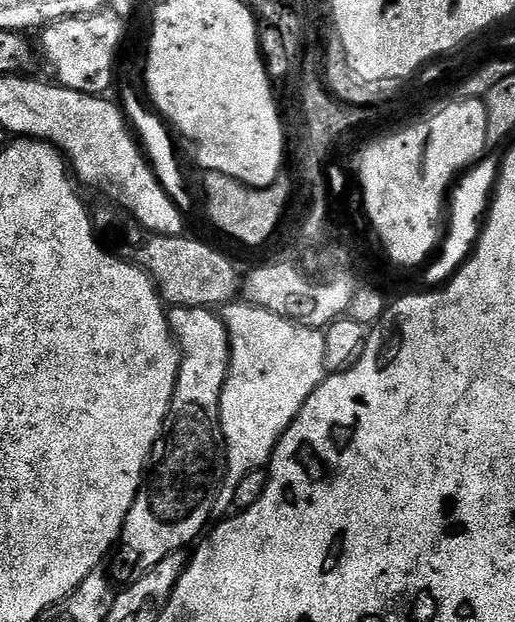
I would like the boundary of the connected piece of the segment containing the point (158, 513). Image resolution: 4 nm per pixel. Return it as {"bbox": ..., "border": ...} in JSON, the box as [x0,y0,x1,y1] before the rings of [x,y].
{"bbox":[111,305,229,587],"border":[[[174,305],[168,310],[167,316],[169,318],[169,329],[173,332],[173,340],[176,341],[177,348],[181,354],[181,366],[179,367],[179,375],[177,376],[177,386],[171,399],[171,407],[165,417],[165,427],[161,431],[161,438],[155,443],[153,454],[150,455],[149,464],[145,470],[145,480],[142,481],[141,490],[137,492],[135,503],[127,515],[125,526],[121,528],[121,540],[119,542],[119,553],[121,549],[121,557],[114,556],[112,558],[112,561],[114,560],[113,573],[111,572],[112,580],[117,583],[122,581],[120,584],[125,587],[139,580],[147,571],[151,571],[151,567],[155,567],[155,563],[159,563],[162,559],[167,559],[167,555],[182,552],[186,547],[192,546],[206,532],[207,526],[210,524],[209,516],[214,516],[215,513],[217,491],[221,488],[223,480],[222,474],[219,472],[225,456],[225,436],[221,430],[221,392],[225,386],[225,381],[229,377],[229,332],[227,331],[225,322],[221,320],[220,316],[212,308],[204,305],[200,305],[199,307]]]}

